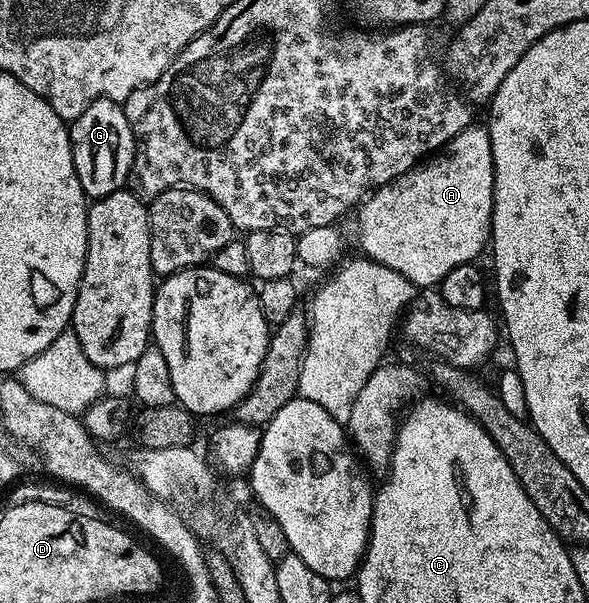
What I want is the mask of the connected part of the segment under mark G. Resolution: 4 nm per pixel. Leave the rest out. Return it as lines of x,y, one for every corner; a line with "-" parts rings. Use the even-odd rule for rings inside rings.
101,97
92,102
69,126
72,163
80,179
80,187
87,198
97,199
112,195
129,182
134,162
134,132
126,118
125,108
119,102

